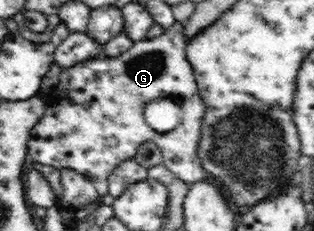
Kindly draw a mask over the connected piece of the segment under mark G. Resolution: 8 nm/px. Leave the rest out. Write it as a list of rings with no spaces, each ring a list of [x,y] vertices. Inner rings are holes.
[[[174,24],[172,28],[161,35],[142,39],[132,45],[127,51],[118,56],[102,56],[90,58],[72,65],[72,68],[62,70],[58,84],[46,96],[47,108],[44,117],[35,128],[32,128],[28,140],[27,154],[34,163],[52,166],[55,169],[70,168],[72,171],[85,176],[96,187],[100,196],[109,194],[108,178],[110,174],[124,162],[133,160],[145,142],[152,142],[160,149],[163,166],[176,179],[183,180],[189,185],[198,181],[206,181],[208,171],[201,164],[197,155],[197,145],[202,138],[202,121],[206,114],[204,100],[202,100],[192,65],[186,54],[187,39],[183,35],[183,24]],[[168,98],[176,102],[181,109],[179,126],[169,132],[153,130],[144,117],[145,107],[150,102]]]

